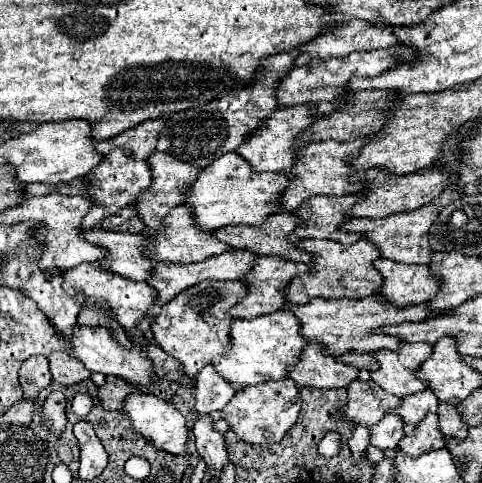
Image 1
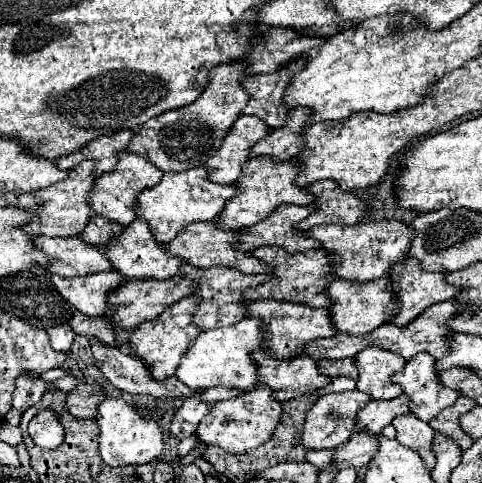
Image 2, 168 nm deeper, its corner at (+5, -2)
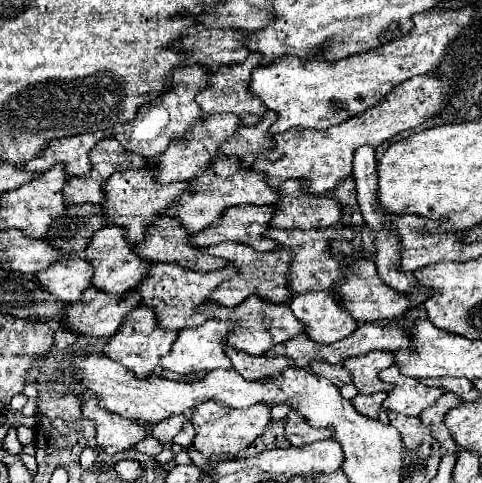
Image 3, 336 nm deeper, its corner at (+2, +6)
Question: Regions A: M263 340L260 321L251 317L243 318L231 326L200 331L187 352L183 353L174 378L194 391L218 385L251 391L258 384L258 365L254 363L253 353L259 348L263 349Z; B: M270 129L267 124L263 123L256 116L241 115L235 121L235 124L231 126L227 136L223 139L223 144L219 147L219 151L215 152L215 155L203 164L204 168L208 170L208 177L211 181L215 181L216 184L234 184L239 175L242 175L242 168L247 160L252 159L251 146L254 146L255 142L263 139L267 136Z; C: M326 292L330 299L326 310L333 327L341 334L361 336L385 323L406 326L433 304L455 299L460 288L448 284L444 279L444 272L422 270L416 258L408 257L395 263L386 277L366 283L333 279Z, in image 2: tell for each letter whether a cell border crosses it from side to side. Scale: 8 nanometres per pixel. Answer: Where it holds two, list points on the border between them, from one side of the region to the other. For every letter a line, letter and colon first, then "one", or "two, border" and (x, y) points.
A: one
B: one
C: two, border (386, 277), (392, 285), (393, 296), (398, 308), (388, 322)

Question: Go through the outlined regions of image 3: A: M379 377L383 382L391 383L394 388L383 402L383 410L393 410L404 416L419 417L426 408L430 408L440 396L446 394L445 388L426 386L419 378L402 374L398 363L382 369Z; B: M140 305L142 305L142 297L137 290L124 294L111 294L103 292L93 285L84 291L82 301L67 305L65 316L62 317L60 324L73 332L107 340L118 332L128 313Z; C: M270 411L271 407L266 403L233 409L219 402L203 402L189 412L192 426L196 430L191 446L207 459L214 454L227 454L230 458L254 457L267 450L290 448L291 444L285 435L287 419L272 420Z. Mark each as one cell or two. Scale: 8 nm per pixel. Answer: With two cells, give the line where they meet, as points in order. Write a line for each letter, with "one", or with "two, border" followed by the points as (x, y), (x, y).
A: one
B: one
C: two, border (271, 419), (262, 433), (241, 449), (236, 454), (237, 456)

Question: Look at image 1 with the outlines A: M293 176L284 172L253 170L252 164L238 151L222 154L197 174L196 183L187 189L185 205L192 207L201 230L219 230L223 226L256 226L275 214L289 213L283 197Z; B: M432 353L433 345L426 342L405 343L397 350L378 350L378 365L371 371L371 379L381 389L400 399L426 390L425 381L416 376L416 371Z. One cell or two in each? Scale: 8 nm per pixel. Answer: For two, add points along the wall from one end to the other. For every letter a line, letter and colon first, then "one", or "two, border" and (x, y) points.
A: one
B: one

